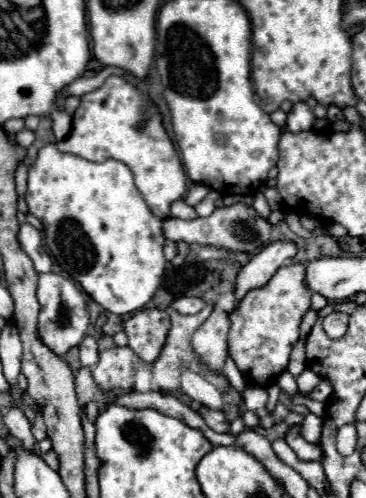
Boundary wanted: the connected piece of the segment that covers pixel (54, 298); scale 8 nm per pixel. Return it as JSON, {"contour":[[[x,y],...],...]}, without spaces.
{"contour":[[[42,273],[38,279],[38,291],[36,291],[38,303],[40,303],[40,315],[38,315],[38,337],[40,341],[54,353],[64,357],[72,347],[76,347],[88,329],[88,311],[86,311],[86,301],[78,287],[58,275],[58,273]]]}

